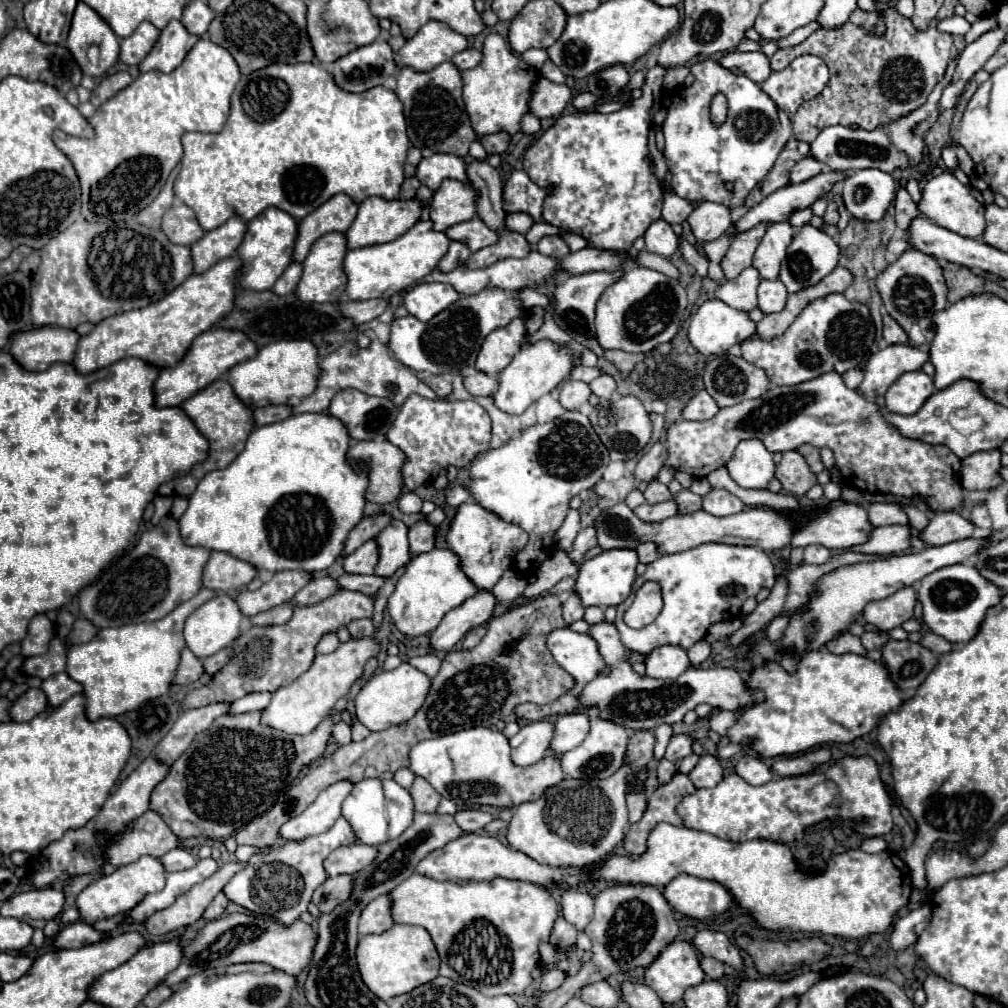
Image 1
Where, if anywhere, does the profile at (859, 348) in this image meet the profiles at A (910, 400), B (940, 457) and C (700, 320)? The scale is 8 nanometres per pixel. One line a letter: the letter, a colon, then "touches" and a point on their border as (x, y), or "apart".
A: apart
B: touches (808, 380)
C: touches (746, 340)

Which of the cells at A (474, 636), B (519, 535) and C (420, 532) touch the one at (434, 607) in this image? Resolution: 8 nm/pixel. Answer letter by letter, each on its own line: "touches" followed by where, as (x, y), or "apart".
A: apart
B: touches (462, 569)
C: touches (424, 552)

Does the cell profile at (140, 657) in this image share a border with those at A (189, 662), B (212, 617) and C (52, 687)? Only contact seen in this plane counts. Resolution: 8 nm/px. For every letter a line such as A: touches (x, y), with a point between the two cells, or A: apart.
A: touches (176, 666)
B: touches (190, 614)
C: touches (74, 680)

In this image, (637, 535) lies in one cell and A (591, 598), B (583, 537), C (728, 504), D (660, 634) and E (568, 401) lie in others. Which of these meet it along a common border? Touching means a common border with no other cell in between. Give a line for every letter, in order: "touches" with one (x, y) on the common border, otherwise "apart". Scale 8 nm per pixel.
A: touches (619, 548)
B: touches (595, 534)
C: touches (723, 515)
D: touches (718, 542)
E: apart

